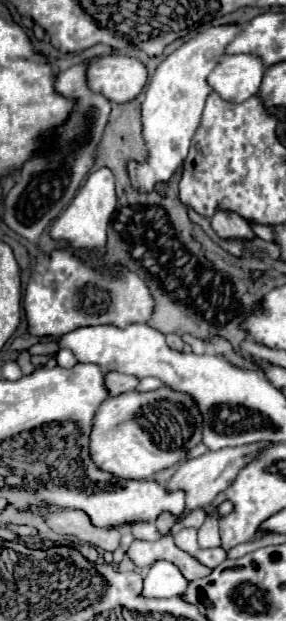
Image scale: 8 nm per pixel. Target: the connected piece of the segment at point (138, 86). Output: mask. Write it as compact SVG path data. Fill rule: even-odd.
M121 54L95 58L87 68L87 82L93 92L101 92L111 102L133 102L147 84L147 68L141 60Z

